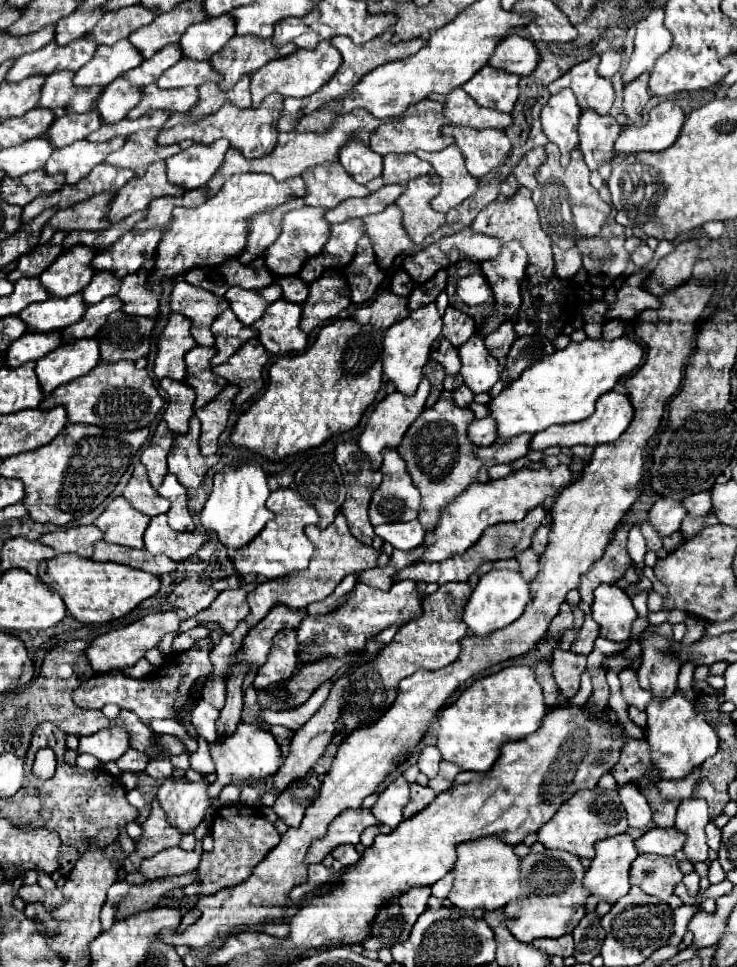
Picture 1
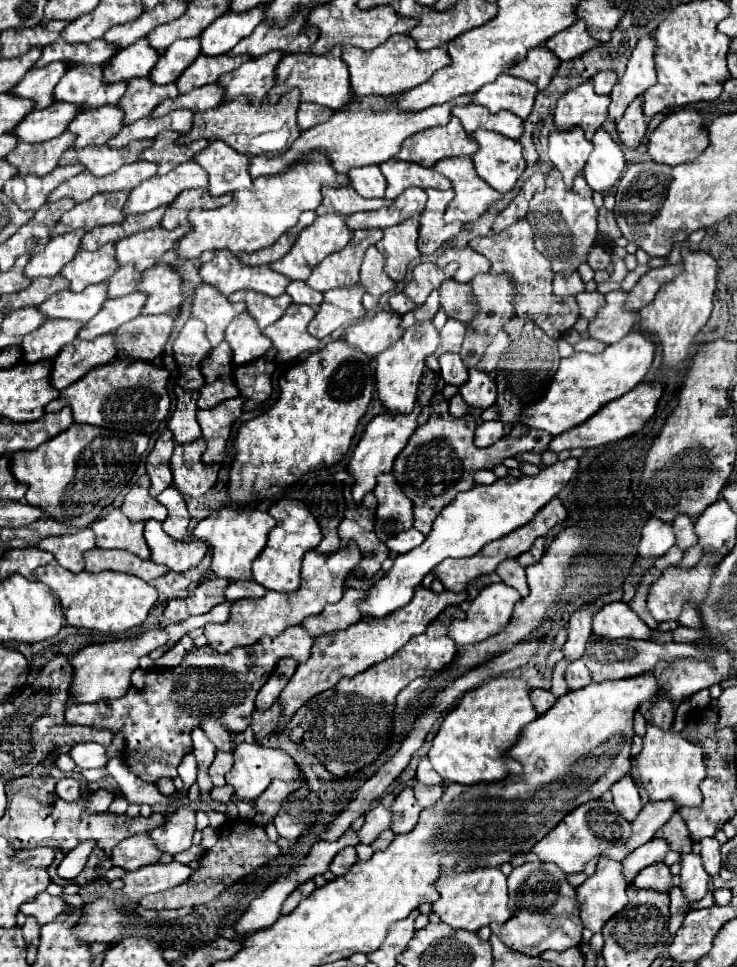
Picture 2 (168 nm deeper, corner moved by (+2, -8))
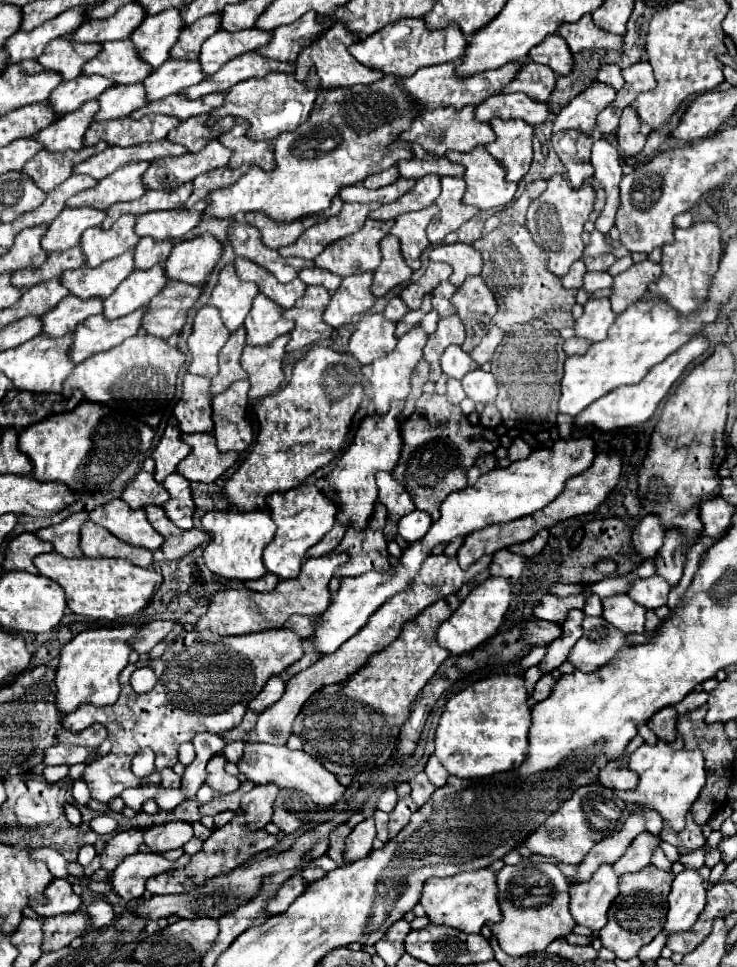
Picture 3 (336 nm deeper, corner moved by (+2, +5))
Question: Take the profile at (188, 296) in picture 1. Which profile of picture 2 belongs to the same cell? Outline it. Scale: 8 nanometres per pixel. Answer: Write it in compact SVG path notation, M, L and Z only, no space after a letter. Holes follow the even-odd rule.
M198 285L192 299L190 315L194 319L200 319L206 323L206 335L212 341L212 345L218 345L224 339L224 331L220 327L226 327L234 315L244 311L244 303L230 303L226 297L218 295L214 287Z

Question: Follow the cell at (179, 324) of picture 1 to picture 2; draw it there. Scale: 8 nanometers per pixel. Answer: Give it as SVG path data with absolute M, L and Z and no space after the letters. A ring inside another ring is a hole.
M190 319L174 341L174 361L180 371L176 383L186 391L200 389L204 383L198 367L200 367L200 361L212 351L204 331L206 331L206 325L202 321Z

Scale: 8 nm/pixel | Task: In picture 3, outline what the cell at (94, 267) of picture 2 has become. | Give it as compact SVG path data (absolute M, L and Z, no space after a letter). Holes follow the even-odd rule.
M122 216L118 222L114 222L112 228L104 230L100 226L88 228L82 234L82 250L86 254L88 266L98 266L110 258L116 258L124 254L126 250L134 248L140 240L140 236L134 232L136 216Z

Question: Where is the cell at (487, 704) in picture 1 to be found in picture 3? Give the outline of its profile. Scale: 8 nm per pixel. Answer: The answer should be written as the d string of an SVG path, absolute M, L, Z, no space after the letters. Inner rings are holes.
M492 675L469 684L448 700L436 730L434 756L448 774L466 780L508 772L518 768L526 756L528 728L530 706L524 680L521 676Z

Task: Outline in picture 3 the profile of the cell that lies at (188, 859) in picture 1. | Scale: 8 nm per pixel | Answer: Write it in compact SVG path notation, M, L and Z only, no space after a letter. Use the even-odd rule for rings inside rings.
M136 852L128 858L124 858L118 868L110 874L110 884L112 890L122 898L122 900L136 900L142 898L146 890L146 880L172 870L170 860L166 860L162 854L152 854L152 852Z

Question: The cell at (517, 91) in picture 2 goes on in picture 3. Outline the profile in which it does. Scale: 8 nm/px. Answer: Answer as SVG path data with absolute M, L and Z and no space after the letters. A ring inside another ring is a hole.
M526 62L516 74L516 78L502 90L502 92L524 92L528 98L538 102L546 102L554 90L556 74L552 68L536 62Z

